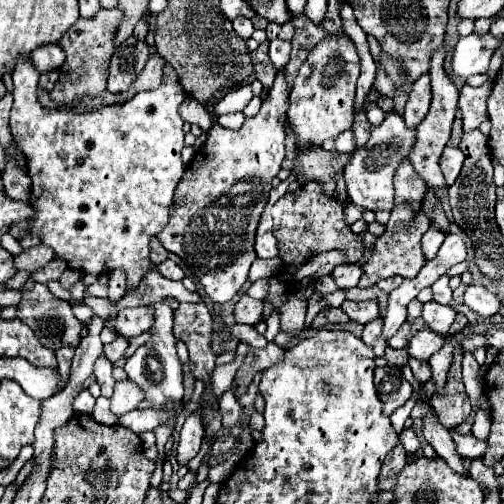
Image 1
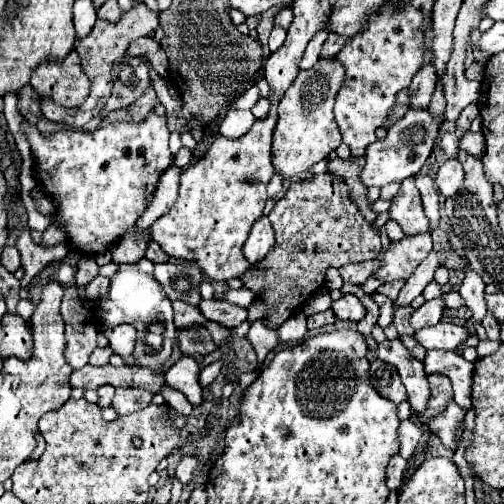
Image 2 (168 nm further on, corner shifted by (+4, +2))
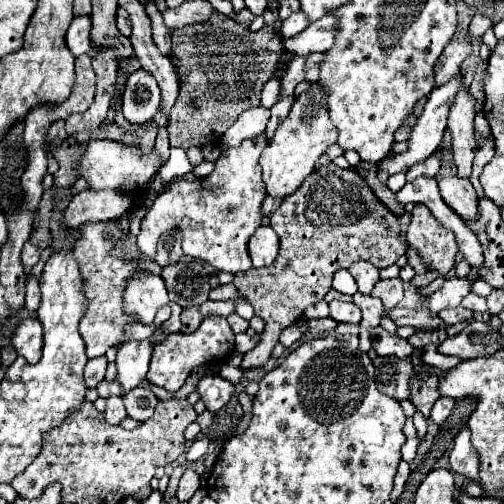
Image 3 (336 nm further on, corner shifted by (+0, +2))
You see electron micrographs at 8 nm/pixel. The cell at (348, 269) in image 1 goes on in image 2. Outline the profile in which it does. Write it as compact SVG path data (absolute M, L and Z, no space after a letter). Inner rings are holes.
M365 260L365 262L357 262L357 264L345 264L339 268L339 272L341 272L343 282L363 284L379 266L381 266L381 260Z

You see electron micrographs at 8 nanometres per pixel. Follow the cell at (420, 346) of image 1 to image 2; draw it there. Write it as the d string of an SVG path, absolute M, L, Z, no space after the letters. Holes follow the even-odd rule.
M435 298L435 300L429 300L425 302L421 308L415 310L415 314L411 316L411 326L413 330L421 330L421 328L427 328L427 326L433 326L441 320L443 316L443 300L441 298Z

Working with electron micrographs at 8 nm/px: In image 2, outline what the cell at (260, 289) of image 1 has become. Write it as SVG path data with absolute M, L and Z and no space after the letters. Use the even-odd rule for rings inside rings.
M239 288L239 290L229 290L225 296L223 296L223 300L227 300L227 302L231 302L231 304L237 304L237 306L243 306L243 308L247 308L251 302L253 302L253 292L249 292L247 288Z

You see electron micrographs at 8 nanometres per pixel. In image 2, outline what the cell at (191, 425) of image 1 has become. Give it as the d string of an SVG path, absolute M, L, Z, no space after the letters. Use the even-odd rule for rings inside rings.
M185 454L185 456L179 460L179 464L177 464L175 476L177 476L183 484L187 484L187 482L191 480L191 472L193 472L195 464L197 464L197 458L195 458L193 454Z

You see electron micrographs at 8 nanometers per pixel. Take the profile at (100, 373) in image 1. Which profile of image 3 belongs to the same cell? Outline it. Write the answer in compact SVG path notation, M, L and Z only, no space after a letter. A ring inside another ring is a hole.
M111 396L107 398L107 410L105 410L105 420L113 426L117 426L123 418L127 416L127 410L123 406L123 398L121 396Z

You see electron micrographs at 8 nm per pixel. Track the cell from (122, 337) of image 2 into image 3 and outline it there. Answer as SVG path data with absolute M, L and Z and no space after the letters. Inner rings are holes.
M151 340L141 342L125 342L117 350L117 384L123 390L123 396L137 388L149 370L153 344Z

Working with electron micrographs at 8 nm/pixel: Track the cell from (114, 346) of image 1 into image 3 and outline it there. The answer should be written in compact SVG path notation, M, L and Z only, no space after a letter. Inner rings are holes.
M99 356L87 362L85 366L85 384L87 388L97 388L97 384L105 378L105 370L107 370L107 358Z

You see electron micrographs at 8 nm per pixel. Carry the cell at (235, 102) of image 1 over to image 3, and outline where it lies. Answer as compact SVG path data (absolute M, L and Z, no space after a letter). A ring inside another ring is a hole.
M271 78L265 86L263 86L263 92L261 92L261 104L265 108L271 108L281 96L281 80L279 78Z

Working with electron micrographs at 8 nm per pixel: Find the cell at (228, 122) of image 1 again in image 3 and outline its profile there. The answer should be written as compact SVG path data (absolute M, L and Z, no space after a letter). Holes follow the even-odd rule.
M263 106L245 110L245 112L235 120L235 124L223 134L223 138L221 138L221 148L231 148L231 146L241 144L241 142L247 140L247 138L253 138L253 136L263 134L265 128L267 128L269 116L271 116L271 110L269 110L269 108L263 108Z

